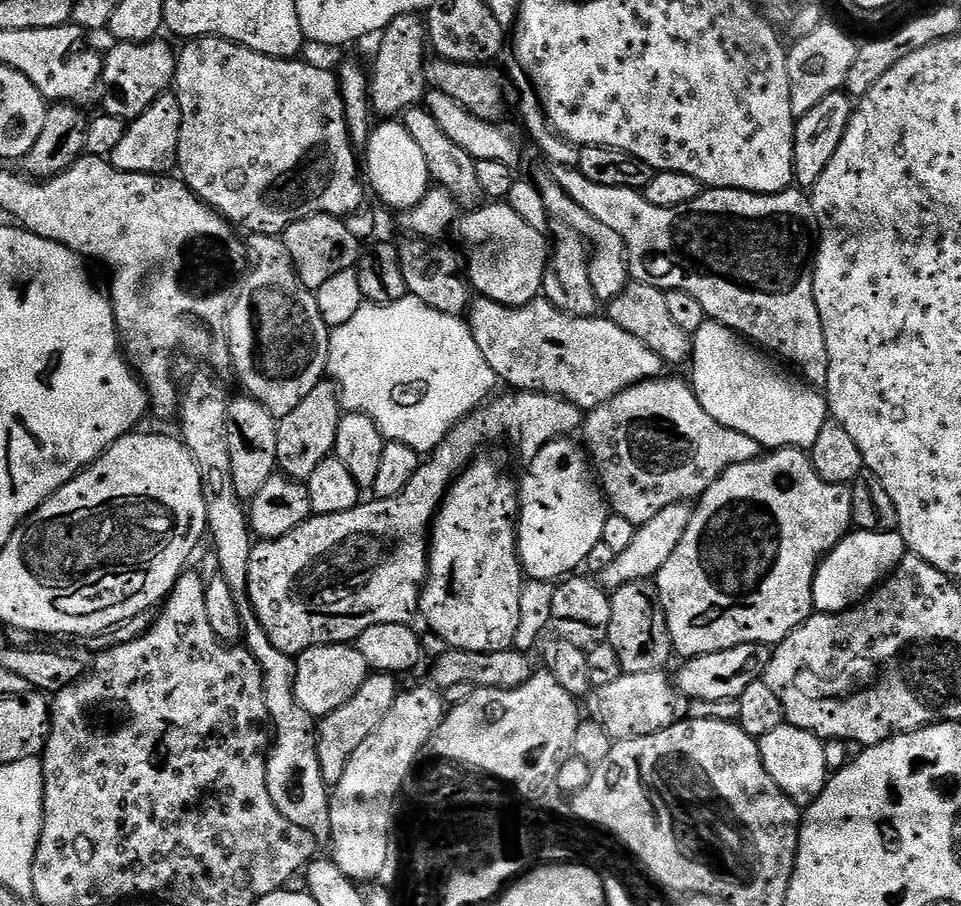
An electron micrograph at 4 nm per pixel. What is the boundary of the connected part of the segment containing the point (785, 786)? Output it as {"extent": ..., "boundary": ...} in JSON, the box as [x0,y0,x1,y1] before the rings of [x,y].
{"extent":[759,722,830,806],"boundary":[[[792,722],[779,724],[770,734],[759,737],[762,762],[774,778],[776,785],[790,797],[797,806],[813,804],[822,794],[830,779],[826,762],[825,741],[815,732]]]}

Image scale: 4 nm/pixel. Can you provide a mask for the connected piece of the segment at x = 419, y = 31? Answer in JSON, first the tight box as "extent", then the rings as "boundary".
{"extent":[370,14,430,118],"boundary":[[[420,14],[394,18],[394,22],[390,22],[384,29],[379,37],[376,69],[370,72],[370,108],[375,115],[377,112],[380,118],[396,118],[423,101],[430,84],[426,64],[424,68],[424,44],[426,48],[428,39],[428,26],[425,17]]]}

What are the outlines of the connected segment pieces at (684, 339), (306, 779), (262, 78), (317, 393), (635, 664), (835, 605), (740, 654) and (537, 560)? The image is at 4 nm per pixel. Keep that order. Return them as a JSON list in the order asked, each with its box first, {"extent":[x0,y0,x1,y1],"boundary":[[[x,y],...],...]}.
[{"extent":[606,282,692,364],"boundary":[[[632,282],[622,294],[607,301],[606,315],[615,324],[622,326],[626,334],[634,334],[634,338],[645,344],[663,363],[664,360],[668,364],[680,364],[683,360],[685,363],[692,355],[692,336],[683,328],[685,325],[678,316],[676,321],[676,316],[664,296],[667,295],[652,284]]]},{"extent":[244,618,332,842],"boundary":[[[255,618],[244,624],[246,647],[264,675],[264,697],[268,719],[274,729],[274,743],[268,753],[268,789],[274,804],[292,824],[312,833],[318,842],[332,838],[330,826],[330,786],[324,780],[318,745],[318,724],[311,714],[296,701],[296,666],[293,657],[278,651]]]},{"extent":[174,36,364,236],"boundary":[[[200,36],[183,47],[178,52],[174,88],[181,97],[196,96],[196,109],[182,132],[178,172],[195,196],[225,220],[244,227],[245,233],[257,236],[283,234],[294,222],[311,216],[347,218],[363,209],[364,188],[352,157],[354,141],[348,134],[335,71],[303,64],[300,58],[279,60],[258,54],[220,36]]]},{"extent":[276,379,342,482],"boundary":[[[331,379],[321,380],[290,414],[279,417],[276,433],[278,434],[278,454],[276,462],[283,475],[292,477],[293,480],[306,482],[322,461],[333,455],[338,426],[342,415],[342,401],[337,385]]]},{"extent":[607,580,674,672],"boundary":[[[635,580],[611,593],[607,643],[614,646],[624,672],[659,672],[667,669],[674,649],[664,609],[654,599],[651,583]]]},{"extent":[812,530,906,612],"boundary":[[[853,530],[834,546],[832,551],[816,567],[816,577],[812,587],[812,607],[816,612],[845,612],[853,604],[861,603],[904,559],[906,549],[899,531],[861,532]]]},{"extent":[674,644,773,702],"boundary":[[[739,644],[733,648],[718,650],[685,659],[674,683],[681,697],[689,696],[692,702],[735,701],[755,680],[761,679],[768,663],[772,661],[773,649],[766,644]]]},{"extent":[516,438,610,581],"boundary":[[[557,438],[551,440],[546,446],[542,446],[538,450],[538,454],[527,465],[528,473],[521,479],[518,484],[518,527],[516,529],[516,551],[520,553],[520,566],[524,569],[524,575],[529,581],[532,580],[552,580],[559,581],[561,578],[567,577],[569,574],[575,573],[576,568],[585,563],[590,554],[590,550],[594,550],[594,546],[598,546],[598,542],[602,540],[602,530],[606,526],[606,518],[610,515],[610,505],[602,491],[601,485],[598,483],[598,477],[594,471],[593,465],[590,463],[590,457],[579,443],[578,445],[572,441],[572,438]]]}]

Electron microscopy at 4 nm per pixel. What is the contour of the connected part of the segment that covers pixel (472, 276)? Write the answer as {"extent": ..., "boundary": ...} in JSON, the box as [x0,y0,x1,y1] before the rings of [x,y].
{"extent":[454,202,550,308],"boundary":[[[488,202],[479,208],[465,211],[457,219],[454,228],[455,231],[460,231],[460,240],[464,243],[467,278],[471,287],[483,299],[493,300],[511,308],[521,308],[541,295],[550,255],[549,237],[545,233],[534,230],[530,222],[522,222],[522,218],[514,214],[514,210],[507,202]]]}

